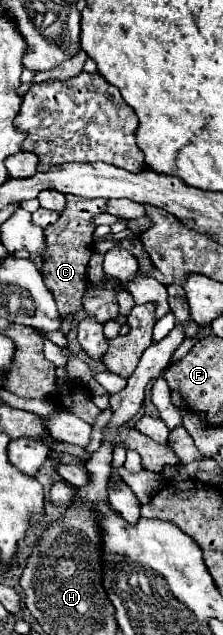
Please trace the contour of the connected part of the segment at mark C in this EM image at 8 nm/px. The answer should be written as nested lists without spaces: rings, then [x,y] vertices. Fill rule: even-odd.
[[[66,196],[66,210],[62,212],[62,216],[58,218],[56,224],[52,224],[50,228],[44,230],[46,236],[46,256],[48,260],[42,262],[42,276],[44,276],[44,284],[46,288],[50,288],[56,304],[58,304],[58,314],[62,316],[62,320],[76,316],[82,310],[82,294],[86,290],[86,266],[88,260],[92,256],[92,232],[94,226],[90,224],[90,220],[100,214],[106,212],[106,200],[104,198],[80,198],[80,196]]]

